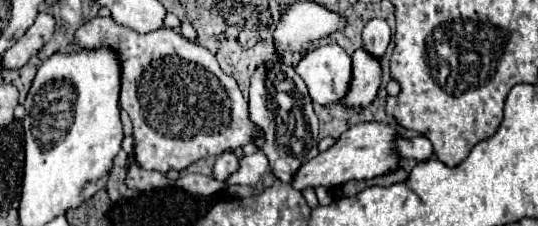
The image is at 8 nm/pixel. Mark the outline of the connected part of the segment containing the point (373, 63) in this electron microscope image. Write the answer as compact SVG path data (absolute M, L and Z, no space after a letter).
M357 49L351 55L351 61L353 61L353 85L349 87L349 93L341 103L351 109L365 109L377 97L377 89L381 85L381 65L379 59L369 55L365 49Z

